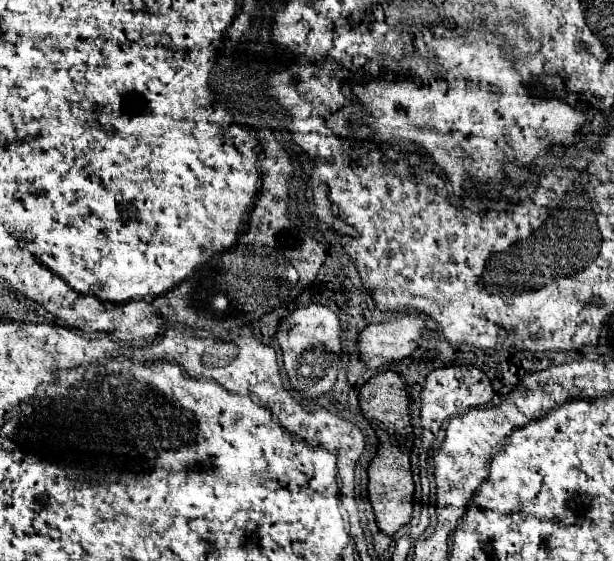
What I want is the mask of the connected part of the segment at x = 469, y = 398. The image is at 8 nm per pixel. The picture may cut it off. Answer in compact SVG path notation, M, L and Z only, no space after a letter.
M452 364L434 369L420 391L420 423L422 429L432 431L434 435L440 431L442 423L452 415L462 415L474 407L484 407L494 397L492 383L488 377L480 371L480 368L472 364Z

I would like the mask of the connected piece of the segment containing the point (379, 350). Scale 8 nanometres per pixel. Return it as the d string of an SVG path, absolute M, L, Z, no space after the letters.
M402 315L398 319L368 325L358 335L360 359L370 369L382 369L392 361L410 357L422 337L424 321L414 315Z

